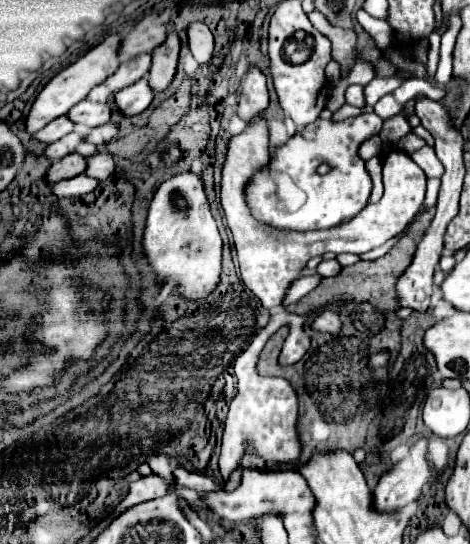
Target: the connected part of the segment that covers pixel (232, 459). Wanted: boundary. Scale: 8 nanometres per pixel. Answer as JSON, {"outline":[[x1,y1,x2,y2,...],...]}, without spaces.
{"outline":[[255,340,239,354,235,360,235,374,237,374,237,394,233,402,229,404,229,414,223,428,223,450,219,458,219,468,223,474,223,480,229,478,231,470,237,466,245,446,245,438,251,438,257,452,263,454,269,460,287,462,299,458,299,442,295,432,295,420,297,420,297,394,291,388,291,384,285,378,269,378,269,376,257,376,255,364,257,356,253,354]]}

